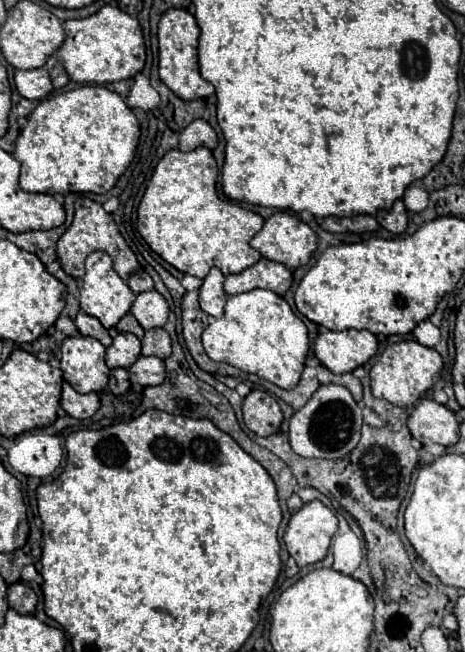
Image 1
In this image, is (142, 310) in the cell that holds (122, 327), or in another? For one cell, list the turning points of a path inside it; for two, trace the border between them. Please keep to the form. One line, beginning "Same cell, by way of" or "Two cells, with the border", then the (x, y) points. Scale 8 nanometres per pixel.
Two cells, with the border (130, 312), (133, 314), (133, 317), (137, 319), (139, 325), (141, 325), (141, 327), (144, 330)

